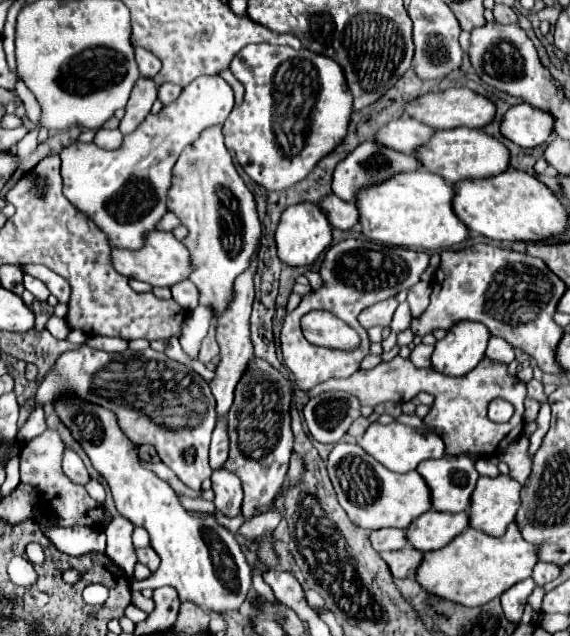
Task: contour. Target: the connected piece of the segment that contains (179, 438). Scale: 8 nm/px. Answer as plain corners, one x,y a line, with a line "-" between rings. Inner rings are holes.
81,345
65,351
37,389
37,403
53,403
61,393
73,393
111,409
123,433
135,443
155,445
161,461
193,491
209,477
209,441
215,427
215,399
201,375
191,367
153,349
105,353

